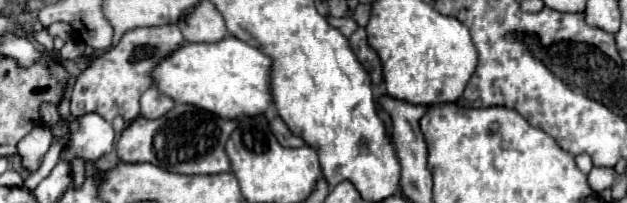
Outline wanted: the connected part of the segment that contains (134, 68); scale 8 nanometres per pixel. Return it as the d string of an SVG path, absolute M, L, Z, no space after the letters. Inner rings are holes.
M178 25L164 27L148 27L148 29L130 29L122 35L120 43L108 49L102 57L96 57L86 71L82 71L76 79L70 111L74 117L82 117L88 113L98 113L106 121L122 115L126 123L140 117L140 95L152 87L152 71L172 53L176 53L184 45L184 37Z

